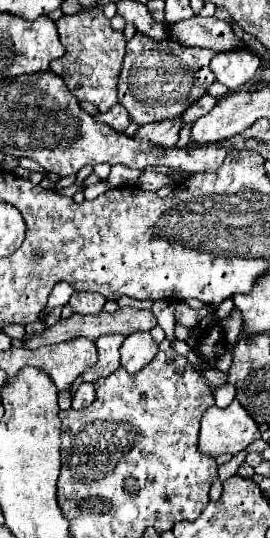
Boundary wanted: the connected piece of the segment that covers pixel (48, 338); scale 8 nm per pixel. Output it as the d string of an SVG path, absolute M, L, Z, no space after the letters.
M118 309L114 313L98 313L98 315L72 315L68 319L60 319L54 327L48 327L42 335L34 335L26 341L26 347L36 349L42 345L54 345L54 343L62 343L68 339L76 339L76 337L86 337L90 341L96 341L102 335L132 335L136 331L150 331L156 325L156 317L152 315L152 311L140 311L140 309Z

